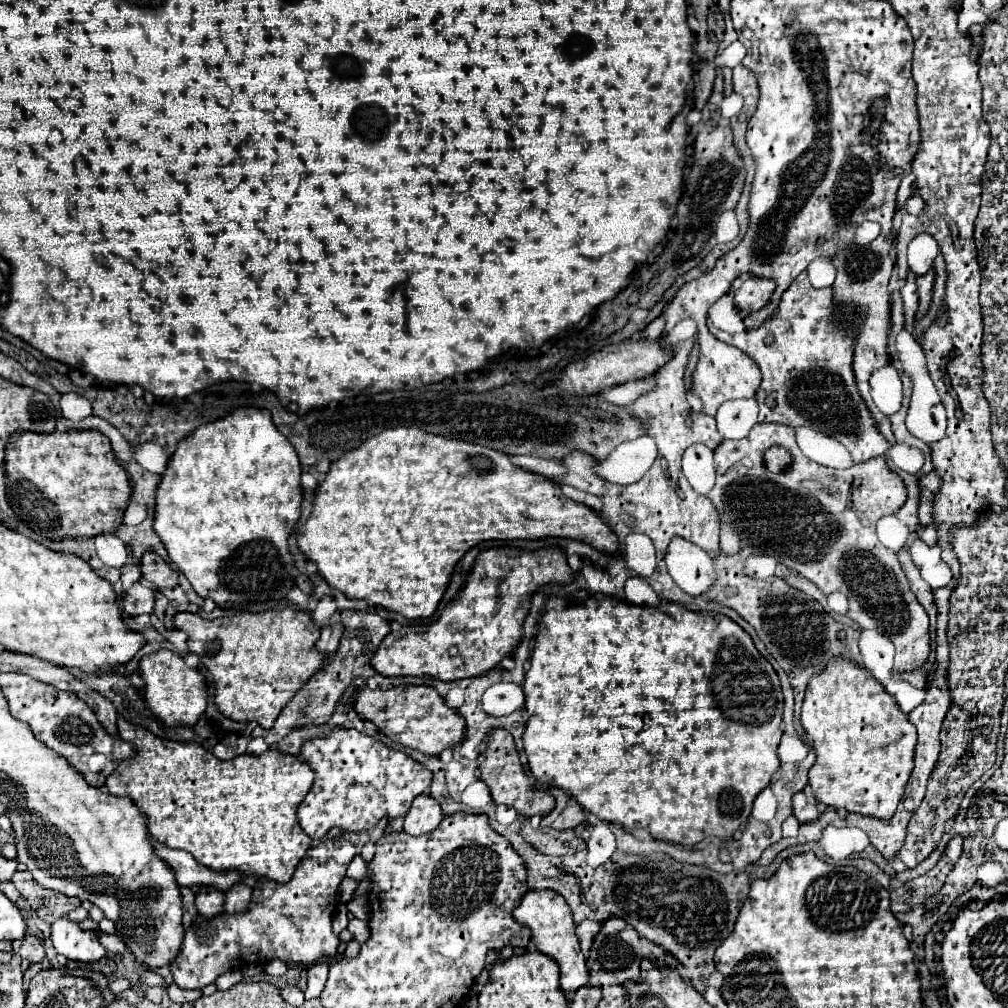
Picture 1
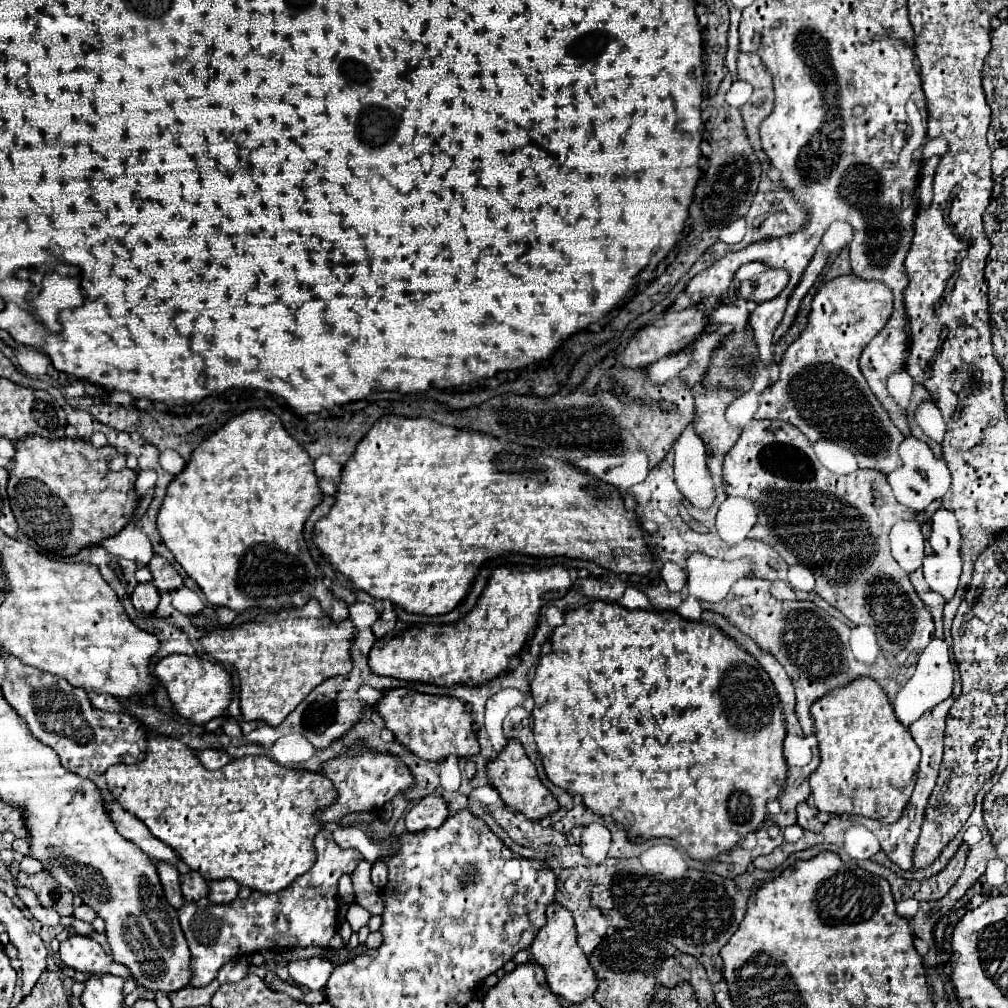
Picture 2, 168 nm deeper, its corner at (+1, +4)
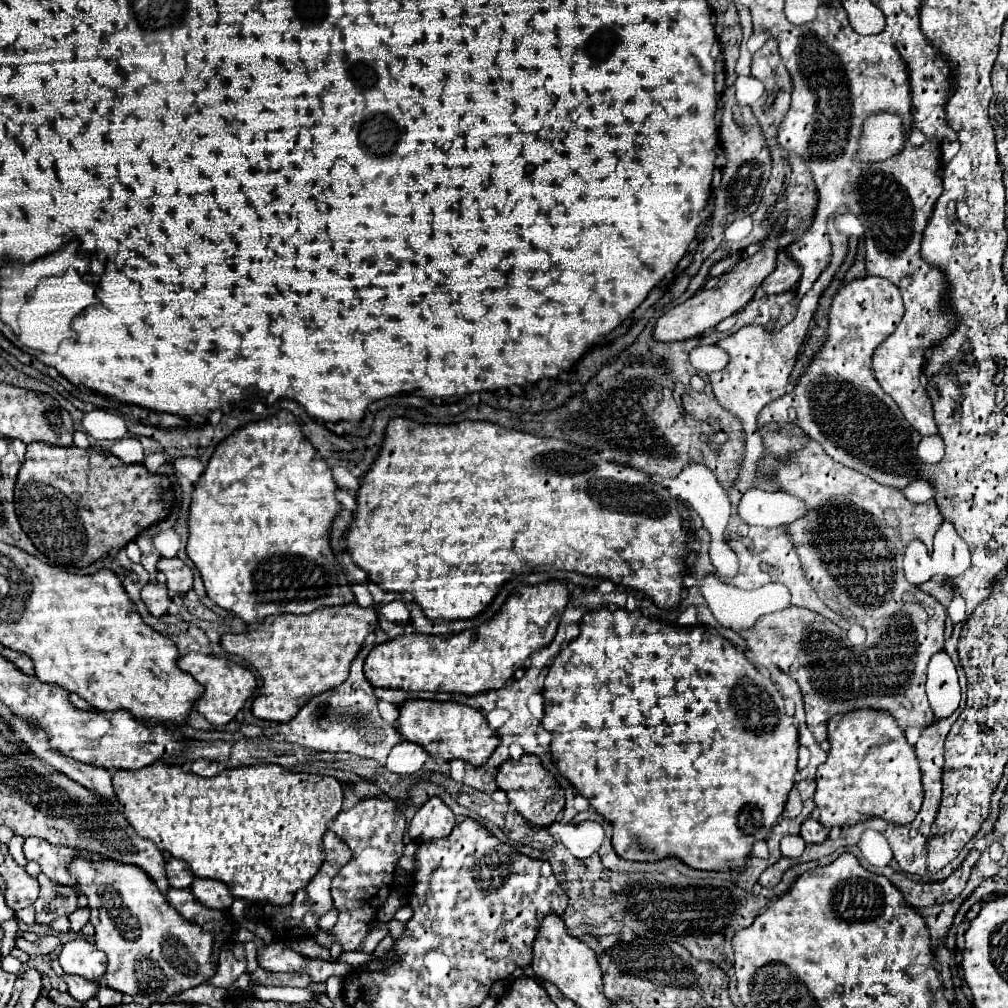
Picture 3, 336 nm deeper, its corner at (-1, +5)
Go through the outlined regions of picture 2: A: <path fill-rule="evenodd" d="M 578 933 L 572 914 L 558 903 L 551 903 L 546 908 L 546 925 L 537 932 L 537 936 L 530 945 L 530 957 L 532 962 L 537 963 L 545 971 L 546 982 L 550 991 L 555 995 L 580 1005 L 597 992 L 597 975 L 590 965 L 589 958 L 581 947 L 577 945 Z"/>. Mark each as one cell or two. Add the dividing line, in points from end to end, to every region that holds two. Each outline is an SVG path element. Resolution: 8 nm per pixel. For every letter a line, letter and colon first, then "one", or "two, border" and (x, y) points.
A: one

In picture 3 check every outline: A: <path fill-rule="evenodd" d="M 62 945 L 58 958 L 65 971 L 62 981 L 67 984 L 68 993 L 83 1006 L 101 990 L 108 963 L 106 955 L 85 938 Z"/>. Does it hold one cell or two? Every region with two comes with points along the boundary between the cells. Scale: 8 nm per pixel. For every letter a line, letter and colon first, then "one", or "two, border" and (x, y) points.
A: two, border (65, 973), (84, 977), (102, 980)

